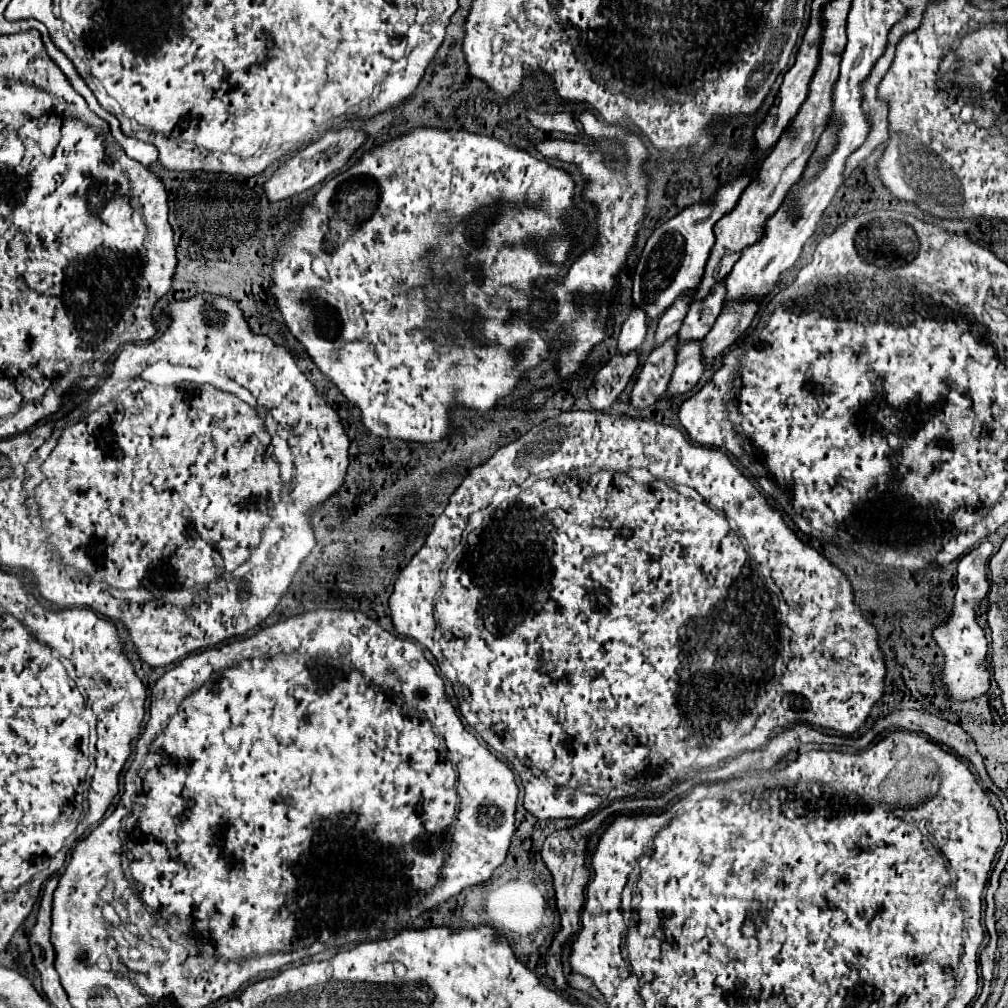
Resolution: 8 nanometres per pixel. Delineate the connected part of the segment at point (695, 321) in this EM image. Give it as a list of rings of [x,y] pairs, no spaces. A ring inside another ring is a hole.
[[[719,283],[705,301],[697,301],[697,303],[693,301],[689,305],[689,313],[677,333],[679,345],[693,339],[701,341],[711,331],[717,315],[721,313],[723,299],[725,299],[725,283]]]

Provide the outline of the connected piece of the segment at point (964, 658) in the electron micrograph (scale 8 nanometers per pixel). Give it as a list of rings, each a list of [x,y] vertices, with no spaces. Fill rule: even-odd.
[[[983,541],[979,547],[975,547],[971,553],[963,557],[959,571],[969,571],[969,573],[959,575],[957,579],[959,589],[955,595],[955,605],[949,617],[933,629],[933,639],[945,653],[945,669],[943,669],[945,689],[951,695],[951,699],[959,699],[959,701],[975,699],[987,693],[991,685],[991,669],[989,665],[985,665],[987,663],[987,639],[983,635],[983,629],[975,621],[975,607],[989,591],[987,563],[991,555],[993,555],[993,545],[989,541]]]

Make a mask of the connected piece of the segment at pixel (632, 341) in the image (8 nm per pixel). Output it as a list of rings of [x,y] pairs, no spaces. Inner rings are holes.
[[[633,309],[629,319],[623,323],[619,339],[617,339],[617,353],[627,355],[641,347],[647,333],[647,317],[641,309]]]

